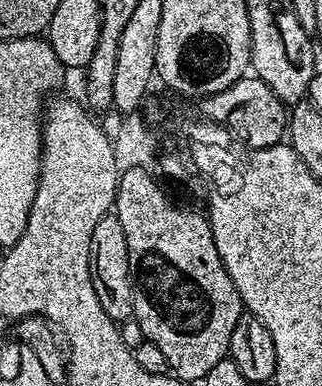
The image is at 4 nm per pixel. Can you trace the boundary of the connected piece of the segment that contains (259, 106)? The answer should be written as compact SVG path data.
M242 77L227 89L208 96L204 100L206 120L228 127L246 147L274 147L286 138L289 117L286 104L262 79Z

